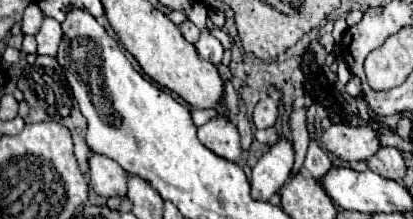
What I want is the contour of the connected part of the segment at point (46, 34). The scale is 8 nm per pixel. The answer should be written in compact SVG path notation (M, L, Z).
M44 18L40 32L36 34L36 42L38 42L38 54L48 54L48 56L56 56L58 44L62 40L62 28L60 22L52 20L52 18Z

